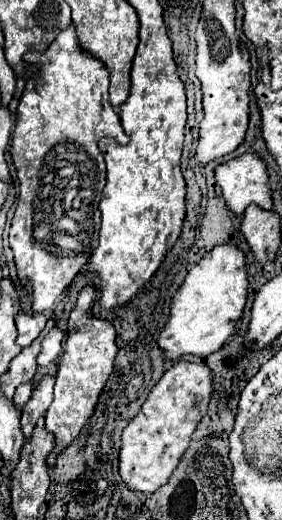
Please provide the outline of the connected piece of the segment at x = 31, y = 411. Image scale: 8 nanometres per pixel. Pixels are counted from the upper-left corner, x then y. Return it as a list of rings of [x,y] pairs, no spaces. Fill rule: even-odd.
[[[44,374],[38,384],[32,390],[30,400],[22,408],[22,432],[24,436],[30,436],[36,420],[46,414],[50,402],[52,402],[52,386],[54,386],[54,376]]]

